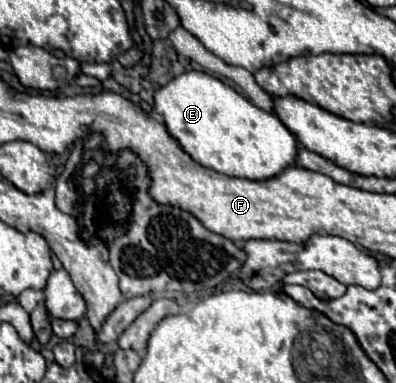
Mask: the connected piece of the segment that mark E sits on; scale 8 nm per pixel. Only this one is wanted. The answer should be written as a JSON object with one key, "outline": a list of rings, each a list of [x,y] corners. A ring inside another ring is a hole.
{"outline":[[[189,71],[179,77],[173,77],[167,85],[157,89],[155,93],[155,111],[163,117],[167,133],[181,145],[181,149],[191,155],[199,165],[213,169],[217,173],[229,177],[249,177],[261,181],[261,177],[273,177],[273,173],[281,173],[285,165],[293,165],[293,157],[297,153],[295,135],[281,123],[275,113],[267,113],[255,107],[249,99],[239,95],[235,89],[211,77],[203,71]]]}

